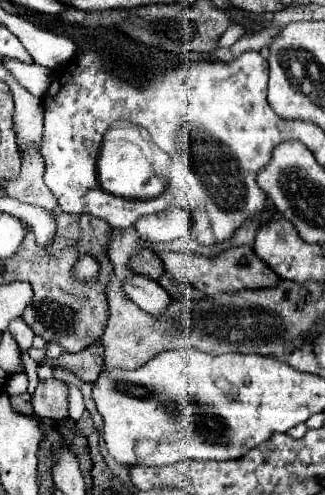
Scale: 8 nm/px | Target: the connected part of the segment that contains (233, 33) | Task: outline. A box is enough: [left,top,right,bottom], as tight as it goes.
[220,24,246,48]

